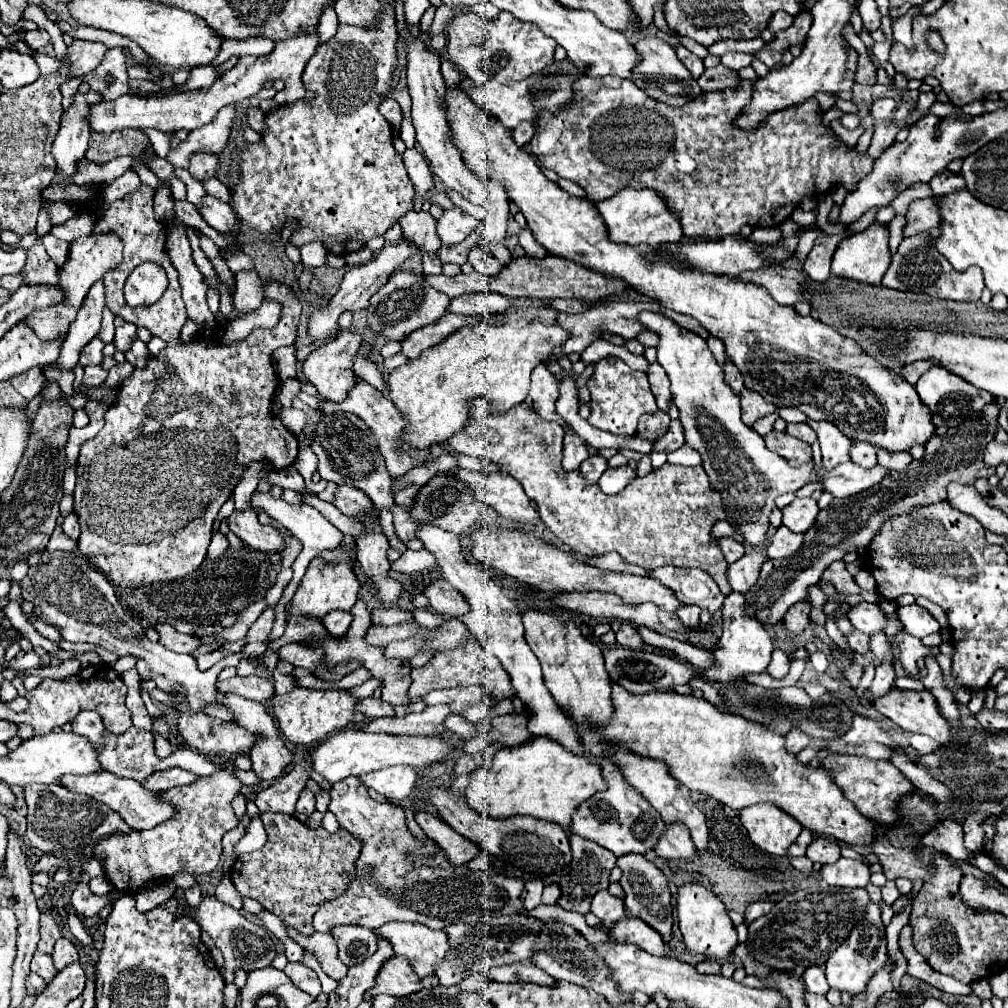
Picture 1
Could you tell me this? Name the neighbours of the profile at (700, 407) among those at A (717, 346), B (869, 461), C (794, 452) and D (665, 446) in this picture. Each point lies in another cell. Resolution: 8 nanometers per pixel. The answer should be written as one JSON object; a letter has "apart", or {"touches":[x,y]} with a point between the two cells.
{"A":{"touches":[713,355]},"B":{"touches":[862,466]},"C":{"touches":[782,456]},"D":{"touches":[682,430]}}

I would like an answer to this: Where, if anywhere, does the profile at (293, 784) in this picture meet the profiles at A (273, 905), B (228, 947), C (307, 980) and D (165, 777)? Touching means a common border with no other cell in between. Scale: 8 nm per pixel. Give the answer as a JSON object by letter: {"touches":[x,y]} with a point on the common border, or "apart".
{"A":{"touches":[277,812]},"B":"apart","C":"apart","D":"apart"}

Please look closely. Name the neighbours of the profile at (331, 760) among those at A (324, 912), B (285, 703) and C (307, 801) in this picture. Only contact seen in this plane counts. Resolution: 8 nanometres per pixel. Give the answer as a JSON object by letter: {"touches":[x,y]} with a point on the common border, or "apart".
{"A":{"touches":[345,778]},"B":{"touches":[331,733]},"C":"apart"}

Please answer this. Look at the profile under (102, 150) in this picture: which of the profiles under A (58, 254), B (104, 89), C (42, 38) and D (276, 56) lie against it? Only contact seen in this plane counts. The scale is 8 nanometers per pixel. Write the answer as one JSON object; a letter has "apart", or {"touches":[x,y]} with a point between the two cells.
{"A":"apart","B":"apart","C":"apart","D":{"touches":[115,130]}}

